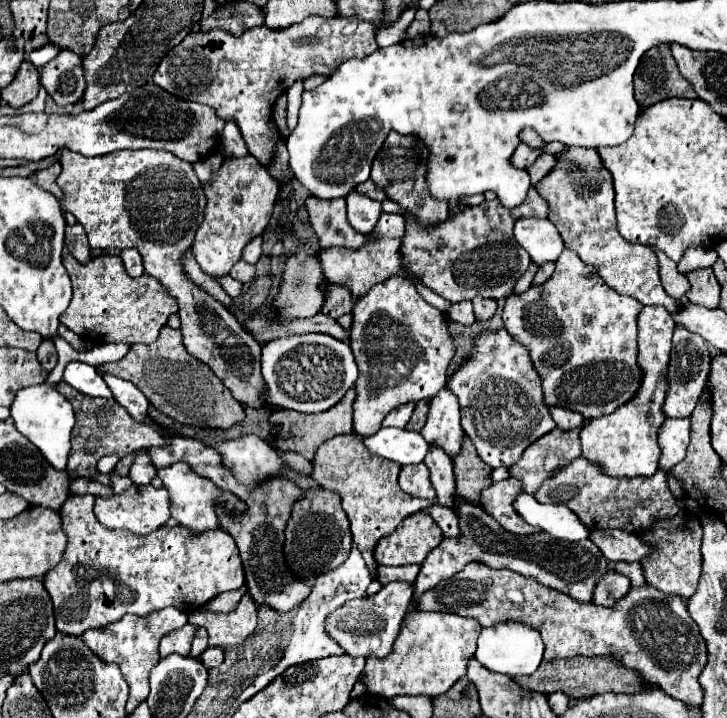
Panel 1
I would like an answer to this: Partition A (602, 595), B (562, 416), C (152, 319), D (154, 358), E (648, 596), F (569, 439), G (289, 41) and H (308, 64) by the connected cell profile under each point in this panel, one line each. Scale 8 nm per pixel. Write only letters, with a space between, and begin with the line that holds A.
A
B
C
D
E
F
G H

